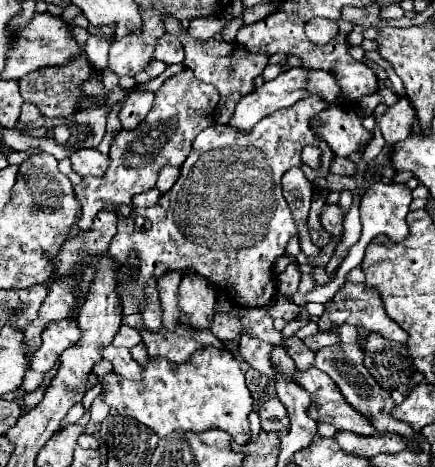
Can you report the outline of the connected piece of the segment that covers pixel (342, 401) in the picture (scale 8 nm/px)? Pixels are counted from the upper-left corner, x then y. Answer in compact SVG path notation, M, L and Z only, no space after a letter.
M306 370L300 372L300 382L304 382L304 388L312 394L312 414L314 422L328 422L336 426L338 430L350 430L362 436L368 434L378 434L382 436L384 432L378 432L374 424L358 410L354 410L346 398L340 394L336 384L328 374L322 374L322 370Z

